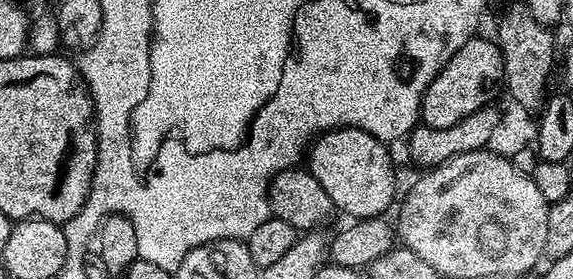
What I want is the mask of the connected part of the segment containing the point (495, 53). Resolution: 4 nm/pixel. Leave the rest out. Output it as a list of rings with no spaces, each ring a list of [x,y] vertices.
[[[482,35],[473,36],[453,59],[449,59],[449,63],[445,63],[445,67],[441,67],[433,83],[429,83],[419,112],[422,124],[453,127],[453,123],[465,119],[465,115],[473,115],[473,111],[492,104],[504,85],[503,53],[498,44],[494,40],[486,41]]]

